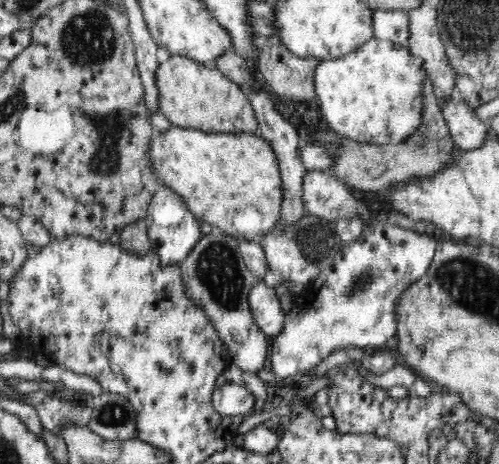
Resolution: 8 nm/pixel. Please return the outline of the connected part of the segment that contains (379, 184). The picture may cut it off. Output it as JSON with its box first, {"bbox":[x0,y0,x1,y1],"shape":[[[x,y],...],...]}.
{"bbox":[310,79,455,193],"shape":[[[426,79],[423,89],[424,109],[422,109],[422,121],[417,131],[407,138],[405,142],[395,146],[378,145],[378,143],[362,142],[354,139],[344,139],[338,132],[316,131],[310,141],[320,141],[324,145],[332,143],[332,157],[335,160],[334,171],[340,177],[342,183],[348,183],[356,187],[356,193],[366,191],[382,191],[390,189],[390,185],[399,185],[402,182],[410,181],[411,178],[430,177],[438,173],[447,163],[452,161],[451,147],[455,145],[454,138],[448,130],[446,118],[442,114],[440,102],[434,94],[434,87],[430,79]]]}

